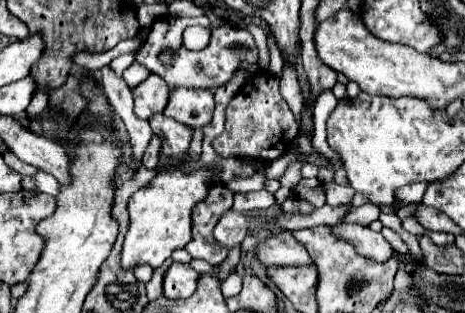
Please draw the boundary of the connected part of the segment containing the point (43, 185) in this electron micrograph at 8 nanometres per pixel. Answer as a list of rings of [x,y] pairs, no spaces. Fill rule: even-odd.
[[[38,171],[33,178],[36,184],[36,191],[52,196],[57,196],[59,194],[60,184],[51,174]]]

